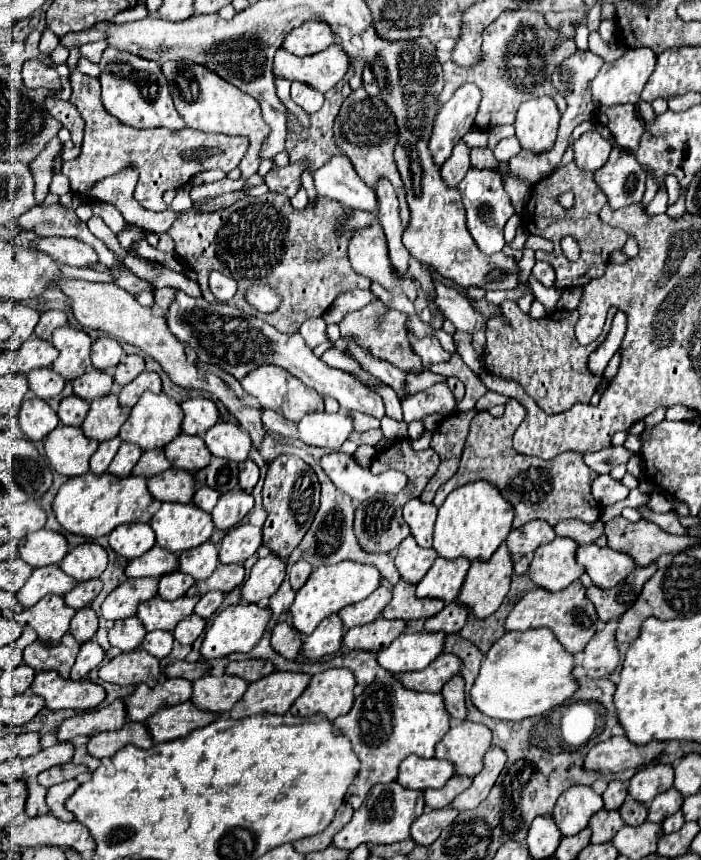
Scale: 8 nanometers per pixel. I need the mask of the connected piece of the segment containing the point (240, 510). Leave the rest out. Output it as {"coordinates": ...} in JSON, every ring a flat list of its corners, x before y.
{"coordinates":[[233,489,233,493,225,493,219,497,215,509,211,511,211,517,217,529,227,531,235,527,251,509,253,509,253,495,243,489]]}

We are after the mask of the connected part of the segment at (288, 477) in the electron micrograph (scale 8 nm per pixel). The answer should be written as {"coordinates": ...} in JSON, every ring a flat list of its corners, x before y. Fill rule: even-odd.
{"coordinates":[[279,455,267,469,263,485,263,507,267,511,267,521,263,525,263,545,277,555,287,559,303,535,309,531,313,517,319,509,319,481,317,475,305,461,295,455]]}

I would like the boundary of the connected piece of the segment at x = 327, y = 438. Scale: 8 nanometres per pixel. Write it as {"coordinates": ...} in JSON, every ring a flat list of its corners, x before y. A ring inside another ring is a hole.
{"coordinates":[[309,413,297,423,299,439,305,445,337,451,353,431,353,421,345,413]]}

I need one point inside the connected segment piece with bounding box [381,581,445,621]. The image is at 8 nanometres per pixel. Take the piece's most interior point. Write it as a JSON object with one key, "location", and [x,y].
{"location":[404,606]}

